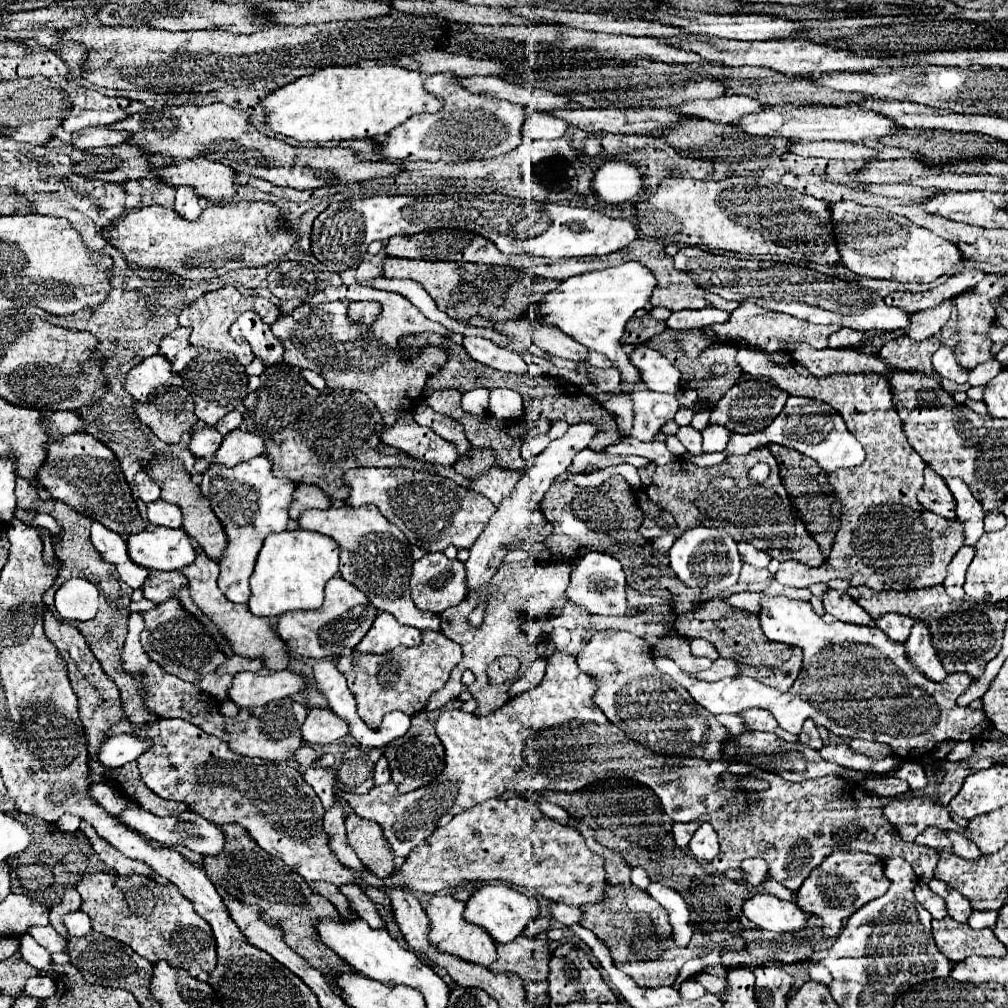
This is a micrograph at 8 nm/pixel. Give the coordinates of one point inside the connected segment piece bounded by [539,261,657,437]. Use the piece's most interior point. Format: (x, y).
(593, 308)

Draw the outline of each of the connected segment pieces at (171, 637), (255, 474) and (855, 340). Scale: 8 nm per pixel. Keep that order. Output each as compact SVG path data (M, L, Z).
M177 597L159 603L151 611L145 611L143 617L145 617L145 629L141 633L141 645L147 651L147 655L163 667L163 671L183 681L197 683L217 701L229 701L227 689L231 687L233 675L215 675L217 667L227 661L227 655L219 651L215 639L205 631L203 623L195 615L185 611L185 607L179 603Z
M267 455L253 457L235 467L219 467L219 463L211 463L203 471L201 493L209 499L211 509L219 517L229 535L227 551L223 553L219 567L219 589L233 603L247 603L251 597L249 577L257 563L257 555L263 547L267 535L275 531L283 531L289 525L289 505L291 495L295 491L295 483L289 479L277 479L271 475L271 459Z
M839 329L829 337L829 347L831 349L847 349L847 347L859 347L859 343L867 343L871 339L871 333L859 333L853 329Z

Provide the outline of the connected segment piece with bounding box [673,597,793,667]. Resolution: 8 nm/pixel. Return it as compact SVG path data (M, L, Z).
M713 597L713 599L705 601L701 607L693 609L691 613L677 617L673 627L679 629L679 633L687 635L689 639L711 641L717 647L719 657L729 657L729 659L735 659L739 663L753 665L753 667L779 667L791 657L791 651L793 651L785 643L771 643L765 639L765 635L759 627L759 615L757 613L747 615L745 611L735 611L721 597Z

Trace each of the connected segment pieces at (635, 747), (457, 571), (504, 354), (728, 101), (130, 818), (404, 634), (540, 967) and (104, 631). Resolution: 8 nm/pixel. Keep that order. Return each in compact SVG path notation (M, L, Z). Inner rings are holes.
M565 651L553 653L547 661L547 671L543 681L531 691L511 697L503 707L495 709L493 713L477 717L475 713L463 713L455 709L455 711L443 711L439 715L435 729L437 729L437 737L445 745L445 769L429 785L405 795L397 793L397 787L393 783L373 787L367 795L345 793L341 789L335 789L335 793L339 799L345 799L359 817L377 821L383 827L395 857L403 857L403 859L419 845L419 841L427 839L433 833L443 813L463 813L465 809L471 809L487 799L501 797L505 791L519 791L519 793L541 791L541 789L577 791L597 779L627 777L651 787L655 795L661 799L665 813L673 821L693 821L699 815L713 813L719 807L723 807L723 803L727 803L729 797L735 797L739 793L739 789L721 787L723 785L721 773L729 769L727 761L653 755L649 753L647 747L631 741L627 733L617 729L603 715L603 711L593 703L593 695L595 695L595 679L591 679L591 675L587 675L577 665L575 655L569 655Z
M427 553L413 563L411 597L413 597L413 603L421 611L429 611L429 613L439 615L447 607L461 603L465 599L465 595L467 595L467 571L465 571L463 561L447 559L445 553Z
M465 337L463 347L475 361L489 365L497 371L515 375L543 375L543 369L539 365L525 363L525 359L519 353L503 349L485 337Z
M725 95L711 101L691 101L679 107L679 113L703 117L715 123L735 123L735 119L741 119L743 115L761 111L763 105L747 95Z
M127 807L125 811L119 813L119 821L125 823L127 827L131 827L133 831L147 835L153 841L159 841L159 843L171 845L171 847L181 845L201 857L203 855L219 855L225 847L225 833L223 833L221 825L203 819L201 815L195 815L193 811L183 811L183 813L171 815L171 817L155 817L149 811L143 811L141 807Z
M379 613L371 631L361 639L359 647L355 647L361 653L375 653L383 655L399 645L415 647L421 643L421 631L415 627L401 625L393 615Z
M519 935L511 943L497 943L497 961L490 965L495 972L517 973L527 991L527 999L533 1007L538 1007L536 1000L547 992L549 959L551 949L543 939L531 939L527 935Z
M17 477L17 485L15 485L15 497L17 497L17 507L31 507L39 513L49 513L55 517L55 521L59 525L65 527L65 533L61 535L51 535L51 541L53 541L53 549L55 549L55 555L59 557L59 561L63 563L63 569L59 571L61 577L65 579L67 577L81 577L81 579L87 579L91 583L95 583L101 591L101 607L99 607L99 613L95 619L91 621L85 621L85 623L73 623L79 633L85 635L85 641L89 645L89 649L93 651L95 659L101 663L103 671L107 673L109 679L113 679L121 691L121 701L123 701L123 709L125 709L125 715L131 723L135 725L145 725L145 723L153 723L153 721L159 721L157 715L147 715L147 711L143 711L143 695L139 695L139 687L135 687L135 679L131 679L131 675L127 675L123 671L123 661L121 661L121 653L123 653L123 643L125 643L125 635L127 635L127 619L129 619L129 611L127 607L131 605L131 593L133 589L127 587L127 583L123 583L119 579L119 573L115 571L115 567L111 567L111 563L107 563L95 549L93 549L93 543L89 539L89 523L91 519L83 513L75 513L71 507L67 507L65 503L57 501L57 499L51 499L51 497L43 497L35 487L33 483L29 483L27 479L21 479Z

